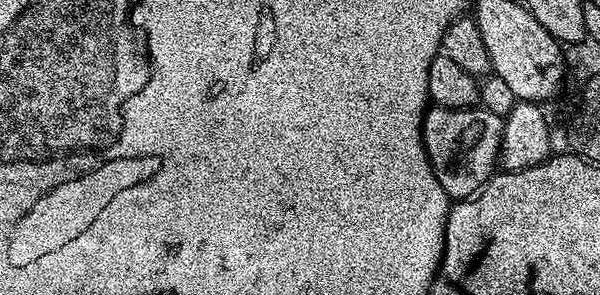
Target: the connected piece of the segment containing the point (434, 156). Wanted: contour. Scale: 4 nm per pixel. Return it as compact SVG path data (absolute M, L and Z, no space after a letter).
M444 105L428 108L423 123L423 146L448 198L465 201L479 193L495 176L499 165L499 136L503 118L482 107L447 109Z

